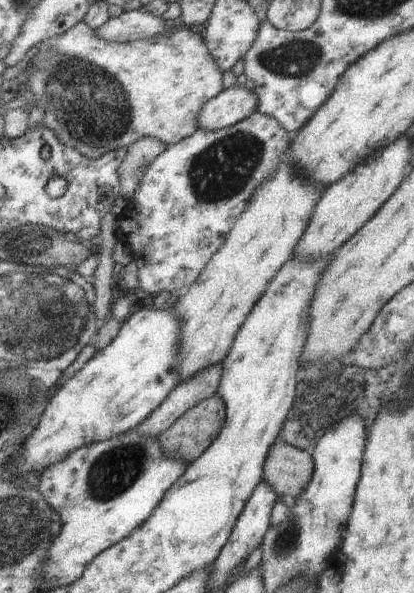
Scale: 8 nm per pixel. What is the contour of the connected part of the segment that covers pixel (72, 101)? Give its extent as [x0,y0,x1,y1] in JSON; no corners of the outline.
[24,22,226,160]

